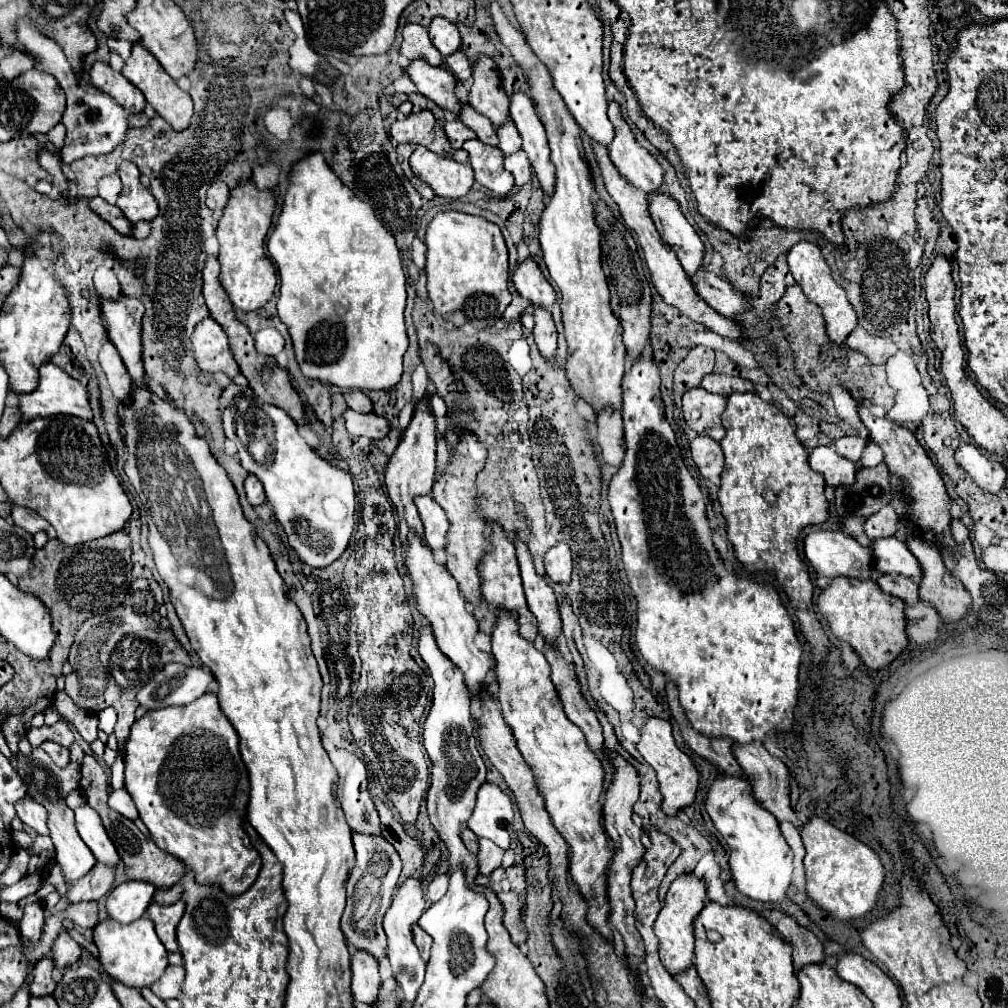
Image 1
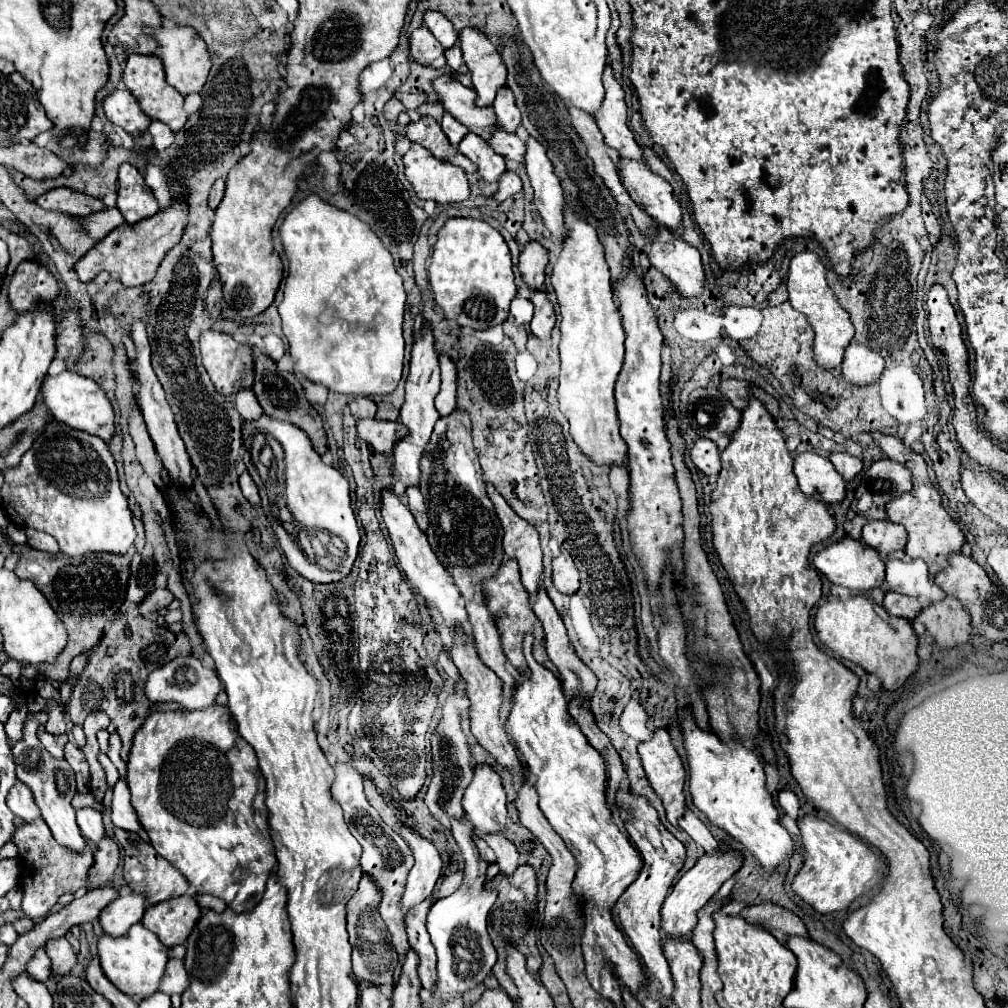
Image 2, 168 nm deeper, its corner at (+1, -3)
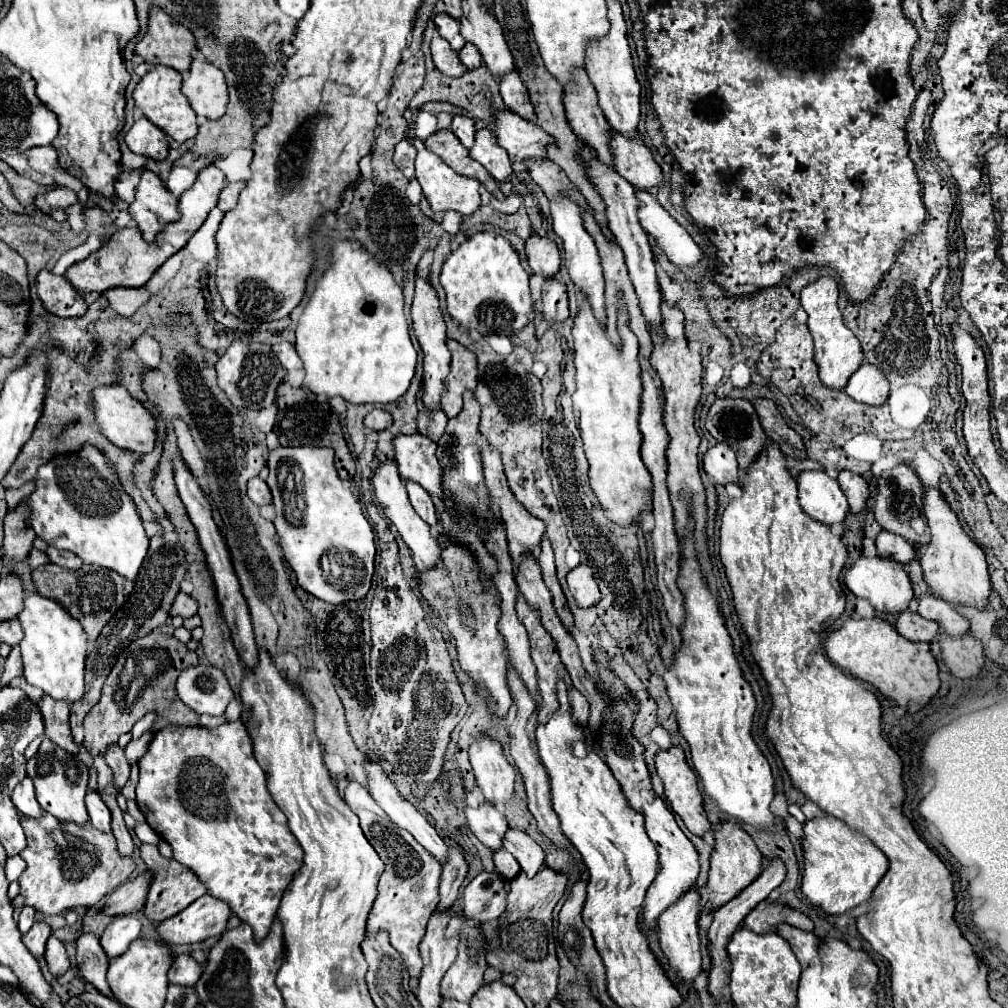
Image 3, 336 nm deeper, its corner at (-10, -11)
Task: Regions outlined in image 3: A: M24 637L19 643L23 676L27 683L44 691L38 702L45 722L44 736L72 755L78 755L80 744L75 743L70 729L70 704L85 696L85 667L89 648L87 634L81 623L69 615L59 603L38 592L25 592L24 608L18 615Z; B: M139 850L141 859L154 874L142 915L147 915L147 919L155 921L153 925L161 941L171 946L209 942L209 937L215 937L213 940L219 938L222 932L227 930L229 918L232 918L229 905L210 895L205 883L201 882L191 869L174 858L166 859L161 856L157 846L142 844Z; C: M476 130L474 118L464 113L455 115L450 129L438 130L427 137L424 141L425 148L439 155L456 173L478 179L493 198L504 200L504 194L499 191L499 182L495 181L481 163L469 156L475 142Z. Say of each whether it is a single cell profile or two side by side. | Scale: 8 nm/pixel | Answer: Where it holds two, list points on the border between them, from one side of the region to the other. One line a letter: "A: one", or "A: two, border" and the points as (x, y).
A: two, border (44, 694), (49, 694), (55, 699), (66, 700), (70, 703)
B: two, border (207, 893), (205, 892), (185, 908), (155, 925)
C: two, border (450, 129), (458, 140), (469, 149)

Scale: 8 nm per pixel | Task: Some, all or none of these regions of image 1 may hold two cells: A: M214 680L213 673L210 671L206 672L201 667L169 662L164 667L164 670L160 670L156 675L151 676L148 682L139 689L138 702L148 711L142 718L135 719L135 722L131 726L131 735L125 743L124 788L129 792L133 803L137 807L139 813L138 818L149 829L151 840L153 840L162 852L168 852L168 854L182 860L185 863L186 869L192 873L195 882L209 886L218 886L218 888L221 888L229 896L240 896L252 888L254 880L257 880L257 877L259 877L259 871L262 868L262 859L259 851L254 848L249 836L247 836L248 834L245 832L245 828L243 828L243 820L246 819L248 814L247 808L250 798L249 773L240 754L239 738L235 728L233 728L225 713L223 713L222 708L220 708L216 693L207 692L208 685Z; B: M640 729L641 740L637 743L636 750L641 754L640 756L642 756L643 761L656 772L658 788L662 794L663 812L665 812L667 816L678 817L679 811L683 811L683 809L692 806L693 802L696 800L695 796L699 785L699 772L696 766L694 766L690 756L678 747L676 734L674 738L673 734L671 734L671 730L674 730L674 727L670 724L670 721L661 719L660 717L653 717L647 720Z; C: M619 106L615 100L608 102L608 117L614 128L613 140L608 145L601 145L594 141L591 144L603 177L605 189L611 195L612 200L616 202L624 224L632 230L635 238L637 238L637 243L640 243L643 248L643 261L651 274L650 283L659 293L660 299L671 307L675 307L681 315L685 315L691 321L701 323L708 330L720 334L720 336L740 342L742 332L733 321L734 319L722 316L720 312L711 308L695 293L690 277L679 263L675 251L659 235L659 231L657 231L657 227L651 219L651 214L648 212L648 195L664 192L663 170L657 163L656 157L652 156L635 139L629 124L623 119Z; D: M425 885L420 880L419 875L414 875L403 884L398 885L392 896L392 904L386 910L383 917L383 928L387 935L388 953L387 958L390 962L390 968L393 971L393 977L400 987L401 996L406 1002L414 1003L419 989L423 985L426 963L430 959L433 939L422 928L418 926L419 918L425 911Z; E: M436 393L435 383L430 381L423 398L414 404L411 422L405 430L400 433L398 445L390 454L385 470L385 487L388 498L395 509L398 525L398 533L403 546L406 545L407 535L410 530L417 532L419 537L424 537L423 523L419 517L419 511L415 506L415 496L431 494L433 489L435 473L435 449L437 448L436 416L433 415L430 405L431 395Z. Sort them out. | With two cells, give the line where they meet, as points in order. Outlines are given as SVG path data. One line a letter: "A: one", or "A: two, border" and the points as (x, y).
A: two, border (206, 693), (182, 705), (166, 705), (148, 711)
B: one
C: two, border (606, 145), (608, 158), (618, 171), (632, 185), (638, 187), (647, 195)
D: two, border (417, 923), (411, 926), (410, 931), (413, 943), (425, 963)
E: one

